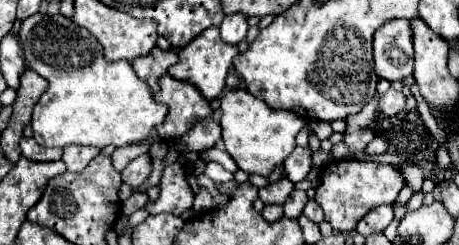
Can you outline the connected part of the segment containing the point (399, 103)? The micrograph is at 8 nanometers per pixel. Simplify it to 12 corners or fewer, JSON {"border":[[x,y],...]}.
{"border":[[389,88],[379,96],[383,116],[405,110],[405,96]]}

